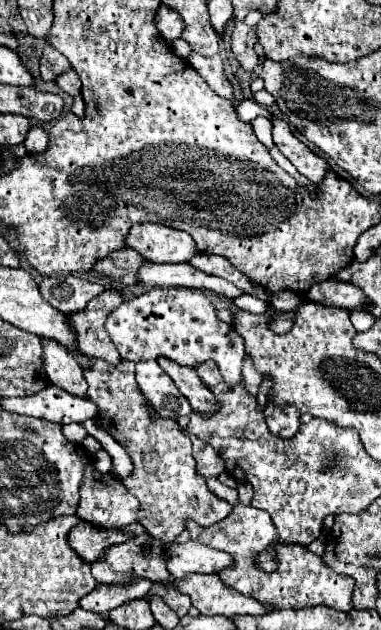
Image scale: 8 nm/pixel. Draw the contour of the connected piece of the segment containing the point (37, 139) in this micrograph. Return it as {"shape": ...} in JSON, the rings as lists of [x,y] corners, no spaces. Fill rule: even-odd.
{"shape":[[[30,126],[24,146],[30,154],[42,154],[48,146],[48,132],[42,126]]]}

